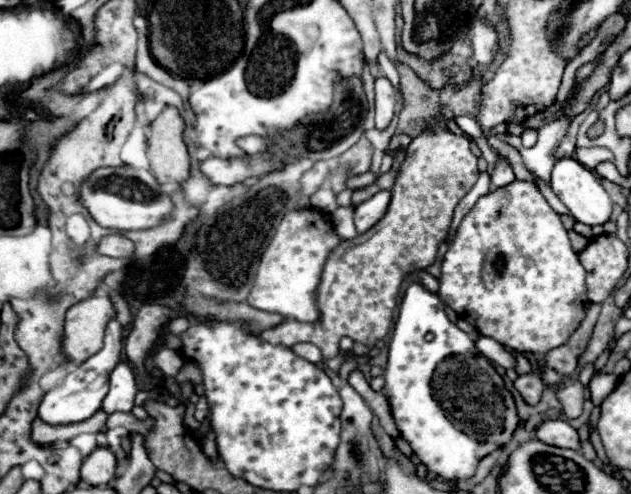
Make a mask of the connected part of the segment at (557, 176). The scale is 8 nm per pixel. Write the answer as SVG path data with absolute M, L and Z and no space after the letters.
M573 158L557 160L557 164L555 164L553 172L551 172L551 188L557 194L557 198L569 208L569 214L577 222L595 226L595 224L605 224L611 218L613 202L609 198L609 194L601 186L599 178L591 170L587 170L583 164L579 164L577 160L573 160Z

